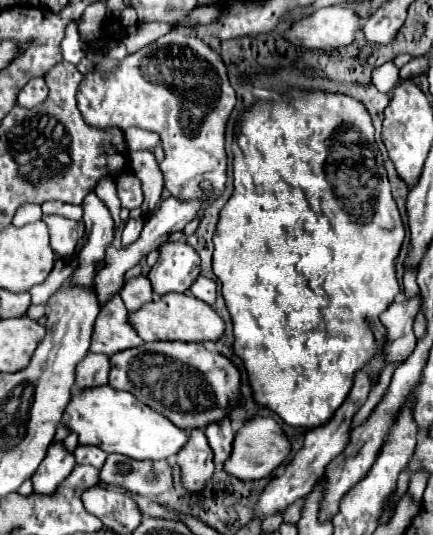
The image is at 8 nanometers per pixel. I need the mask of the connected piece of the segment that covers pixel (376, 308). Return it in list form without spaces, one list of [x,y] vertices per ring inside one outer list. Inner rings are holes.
[[[287,91],[287,101],[257,101],[249,109],[239,113],[239,121],[235,123],[233,135],[233,175],[235,175],[235,191],[233,197],[225,203],[219,215],[217,231],[213,237],[215,253],[213,253],[213,273],[221,281],[221,291],[229,313],[233,317],[233,333],[235,333],[235,353],[243,359],[245,369],[249,371],[251,385],[255,391],[255,401],[259,405],[275,411],[285,423],[295,427],[317,427],[333,417],[337,407],[345,401],[353,377],[365,365],[379,363],[377,349],[385,339],[385,327],[379,319],[383,311],[393,303],[395,295],[401,291],[395,277],[395,259],[399,255],[401,243],[405,239],[405,227],[399,215],[399,209],[391,197],[391,187],[387,181],[387,171],[383,167],[381,151],[373,137],[373,123],[367,107],[345,95],[331,91]]]

